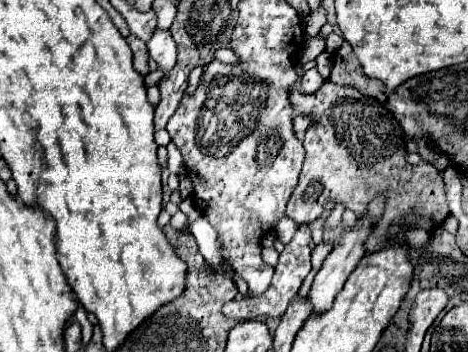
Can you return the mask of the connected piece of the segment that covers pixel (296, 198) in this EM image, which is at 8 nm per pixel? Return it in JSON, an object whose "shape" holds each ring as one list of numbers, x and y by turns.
{"shape":[[330,80,328,86,332,86,328,88,330,96,322,100,322,94,318,94,318,108,314,106,314,94,310,102,300,92,292,92,290,98,292,106,298,112,318,114,318,122,308,128,308,134,304,138,306,158,298,178,298,186,294,188,286,206,286,216,298,224,310,224,324,212,326,200,334,200,336,204,344,204,346,208,354,210,360,218,362,214,366,214,370,200,378,192,384,192,386,210,372,236,366,240,366,250,374,252,382,248,390,224,412,210,418,212,420,224,406,234,406,240,412,246,426,244,430,240,430,232,442,226,450,216,442,176,430,164,410,166,406,162,404,132,386,106,360,94,356,88,344,88,332,84]]}

